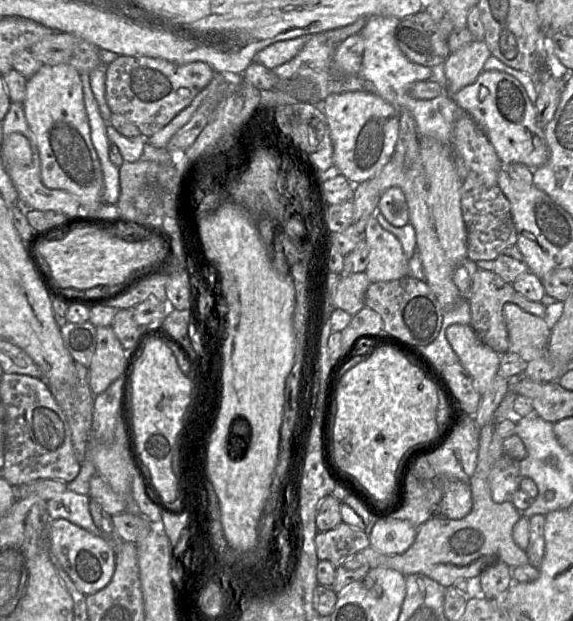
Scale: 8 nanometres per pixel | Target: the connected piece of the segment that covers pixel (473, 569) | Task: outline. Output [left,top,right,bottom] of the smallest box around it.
[343,420,529,588]

